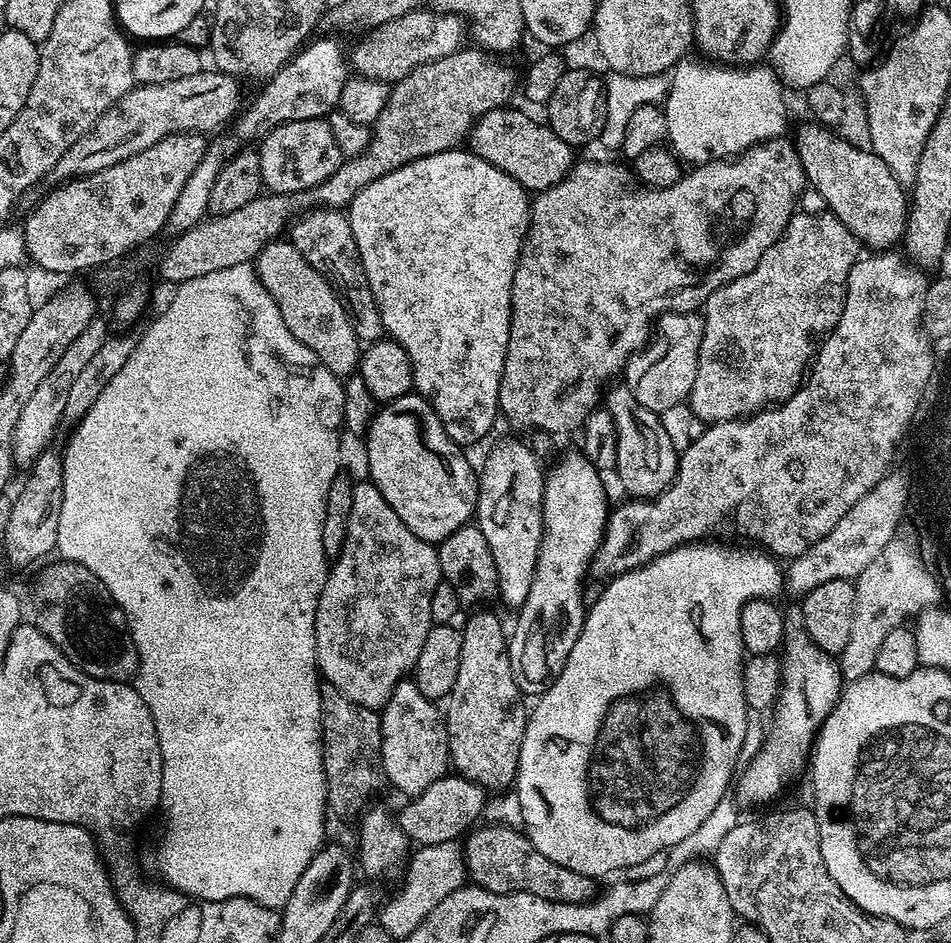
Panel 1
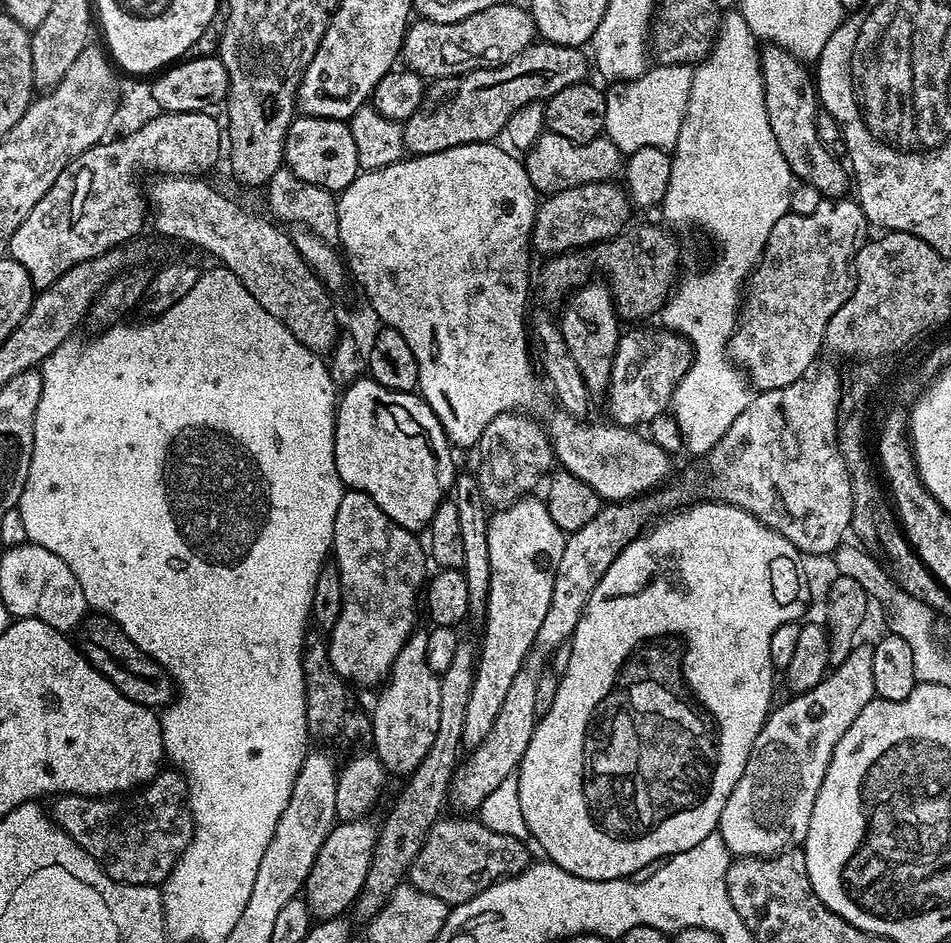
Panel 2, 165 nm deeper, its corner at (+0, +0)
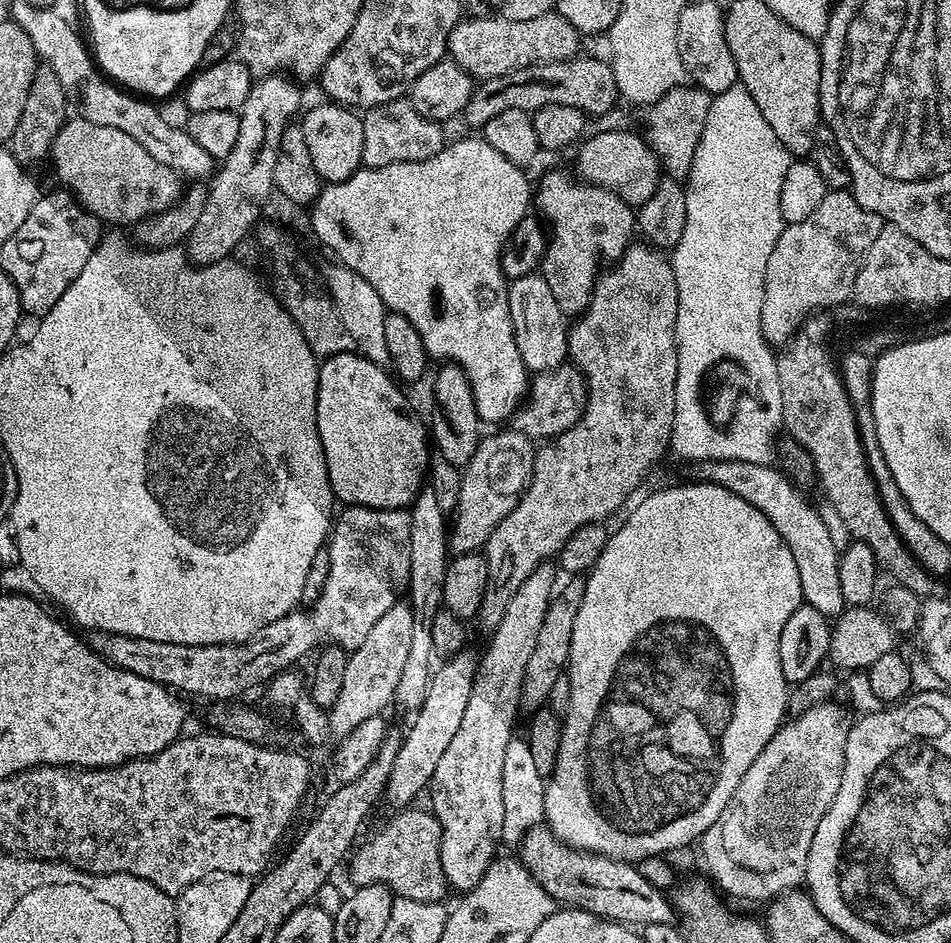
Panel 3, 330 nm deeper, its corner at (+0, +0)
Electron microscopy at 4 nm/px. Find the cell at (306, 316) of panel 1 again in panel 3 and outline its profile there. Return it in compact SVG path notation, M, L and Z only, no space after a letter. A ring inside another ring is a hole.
M68 118L64 121L59 134L51 145L50 161L56 167L56 176L63 187L71 192L80 204L91 212L97 220L112 224L128 224L134 226L148 216L156 216L175 204L182 195L182 180L179 175L152 158L129 135L111 126L100 126L85 118Z

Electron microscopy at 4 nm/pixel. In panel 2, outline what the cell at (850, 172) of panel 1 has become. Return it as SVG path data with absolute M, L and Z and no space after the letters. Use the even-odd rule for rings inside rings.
M768 46L761 51L760 69L766 98L766 118L770 118L770 130L774 130L774 138L778 138L778 150L782 150L782 158L786 158L793 177L799 183L814 186L821 197L840 198L847 193L844 192L847 188L849 191L850 172L834 154L830 154L830 150L826 150L826 146L822 146L818 138L818 108L814 103L817 99L816 85L813 73L804 68L807 67L803 61L781 48Z

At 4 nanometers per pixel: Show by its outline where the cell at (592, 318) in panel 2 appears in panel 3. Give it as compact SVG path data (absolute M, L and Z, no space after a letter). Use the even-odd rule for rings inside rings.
M548 172L540 180L540 189L535 189L534 204L540 207L539 215L546 221L547 227L552 227L552 234L547 237L544 259L539 264L539 275L546 278L546 286L554 293L558 306L564 311L565 317L576 318L588 305L592 296L592 287L596 284L596 277L602 271L600 260L616 262L633 243L636 228L636 212L633 205L622 202L618 194L606 190L597 184L585 184L575 175L567 176L564 172Z

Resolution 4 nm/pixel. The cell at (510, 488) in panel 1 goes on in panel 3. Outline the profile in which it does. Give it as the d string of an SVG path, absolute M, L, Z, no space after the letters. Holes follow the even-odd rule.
M545 562L540 567L534 570L534 574L530 574L530 578L526 578L526 582L522 582L522 586L518 586L518 594L514 594L514 598L510 598L510 606L506 606L506 614L502 617L502 622L490 634L492 640L488 644L488 649L485 650L484 656L479 657L476 666L476 677L474 678L474 686L470 690L470 702L466 702L466 714L462 717L462 723L458 726L454 738L450 742L449 748L442 753L442 758L438 761L438 767L434 769L434 778L430 785L430 793L432 792L432 804L430 804L430 811L438 818L438 822L442 826L442 842L440 843L440 857L442 858L442 870L446 874L446 882L449 889L453 893L463 894L471 892L474 886L478 886L478 882L482 878L482 874L486 874L486 870L492 864L492 861L497 859L498 851L496 847L501 847L501 834L503 815L505 813L504 806L502 806L502 765L505 759L506 746L508 746L514 737L512 727L516 724L516 715L522 712L522 697L520 695L520 687L524 681L526 674L526 662L530 662L530 654L534 650L534 642L538 642L538 630L542 630L542 618L546 618L546 610L549 604L554 599L554 588L552 592L552 568L551 563Z

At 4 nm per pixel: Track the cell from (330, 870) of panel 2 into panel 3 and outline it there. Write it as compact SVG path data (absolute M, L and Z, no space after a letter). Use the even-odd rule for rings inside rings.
M465 650L447 657L440 669L437 667L432 672L432 681L428 683L426 698L422 706L415 709L412 725L408 732L403 733L404 741L398 750L398 758L394 758L394 766L390 769L387 803L392 803L393 809L407 808L420 791L427 789L434 778L434 769L438 767L438 761L442 753L450 746L458 726L462 723L462 717L466 714L466 702L470 702L470 690L474 686L477 653Z

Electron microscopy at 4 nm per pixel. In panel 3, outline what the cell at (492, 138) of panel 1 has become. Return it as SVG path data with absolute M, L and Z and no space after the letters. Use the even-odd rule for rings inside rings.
M612 128L609 132L596 132L590 136L579 145L580 153L576 156L575 171L579 179L618 194L618 198L627 204L645 204L662 179L662 169L660 160L643 135L639 131L623 132L620 128Z

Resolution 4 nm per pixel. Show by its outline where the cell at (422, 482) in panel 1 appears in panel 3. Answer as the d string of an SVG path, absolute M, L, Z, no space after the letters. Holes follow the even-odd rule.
M355 351L329 356L320 364L316 425L326 458L332 495L339 503L341 500L341 505L404 510L415 500L425 483L430 463L430 436L426 431L425 421L423 424L412 413L412 408L399 386L401 387L383 367L368 361Z

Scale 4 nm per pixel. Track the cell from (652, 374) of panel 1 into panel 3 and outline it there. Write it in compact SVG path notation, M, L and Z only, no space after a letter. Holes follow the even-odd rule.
M565 362L553 371L539 372L531 379L528 395L512 418L513 429L531 440L551 439L579 422L587 400L584 376L576 365Z

